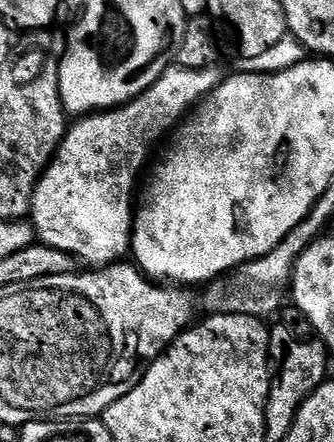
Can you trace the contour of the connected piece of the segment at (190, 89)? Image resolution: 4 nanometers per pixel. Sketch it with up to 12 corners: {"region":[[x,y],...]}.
{"region":[[172,64],[80,117],[35,189],[38,241],[126,259],[151,149],[219,87]]}

